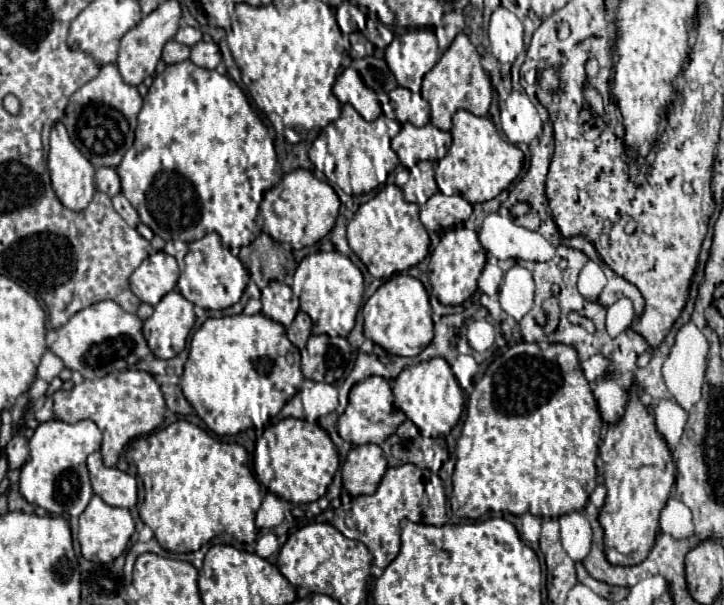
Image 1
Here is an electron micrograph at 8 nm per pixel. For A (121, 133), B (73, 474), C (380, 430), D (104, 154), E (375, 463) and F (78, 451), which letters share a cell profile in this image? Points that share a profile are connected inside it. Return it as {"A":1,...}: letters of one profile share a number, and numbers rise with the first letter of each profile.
{"A":1,"B":2,"C":3,"D":1,"E":4,"F":2}

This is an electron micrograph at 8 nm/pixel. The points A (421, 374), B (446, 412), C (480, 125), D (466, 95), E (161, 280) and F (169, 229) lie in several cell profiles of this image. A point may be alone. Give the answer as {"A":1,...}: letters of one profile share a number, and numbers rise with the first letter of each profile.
{"A":1,"B":1,"C":2,"D":3,"E":4,"F":5}

